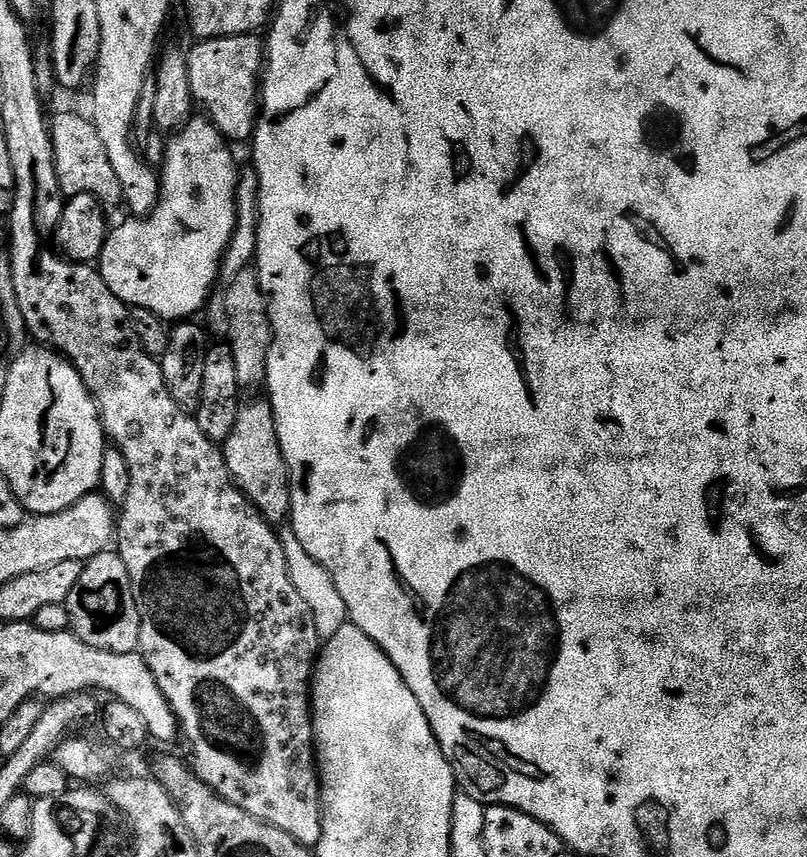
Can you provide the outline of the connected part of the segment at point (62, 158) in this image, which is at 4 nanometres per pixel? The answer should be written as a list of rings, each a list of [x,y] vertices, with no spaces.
[[[60,112],[50,120],[52,149],[56,155],[56,173],[60,190],[65,197],[78,194],[90,194],[100,201],[105,209],[111,210],[121,203],[118,174],[114,174],[114,166],[110,166],[110,158],[102,147],[102,138],[98,138],[98,130],[87,115],[79,116],[76,112]]]

